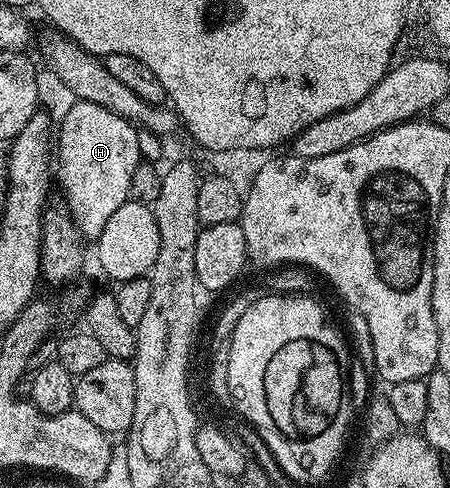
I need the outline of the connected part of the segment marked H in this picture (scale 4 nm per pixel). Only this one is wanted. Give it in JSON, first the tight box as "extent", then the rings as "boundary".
{"extent":[56,101,142,241],"boundary":[[[81,101],[71,104],[62,128],[56,131],[56,183],[66,194],[65,206],[83,240],[97,241],[112,213],[130,199],[132,173],[136,173],[142,155],[135,124],[104,109],[104,105]]]}

